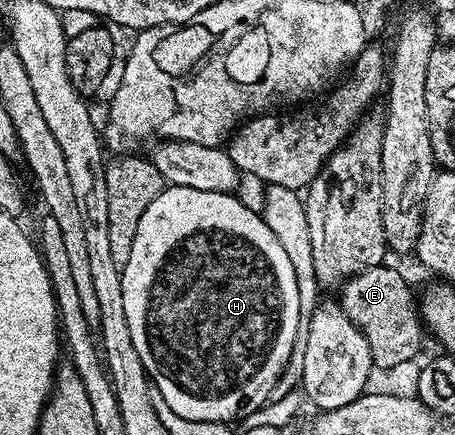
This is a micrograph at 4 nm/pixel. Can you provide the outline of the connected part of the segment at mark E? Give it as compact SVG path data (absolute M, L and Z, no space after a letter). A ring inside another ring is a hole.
M389 266L368 267L367 270L352 275L339 287L341 308L345 310L349 320L363 333L363 337L367 337L367 349L371 349L374 368L381 370L382 367L385 371L411 362L420 353L421 342L424 341L425 335L427 339L427 331L423 326L418 300L415 295L413 299L413 291L409 288L408 281L395 268Z

